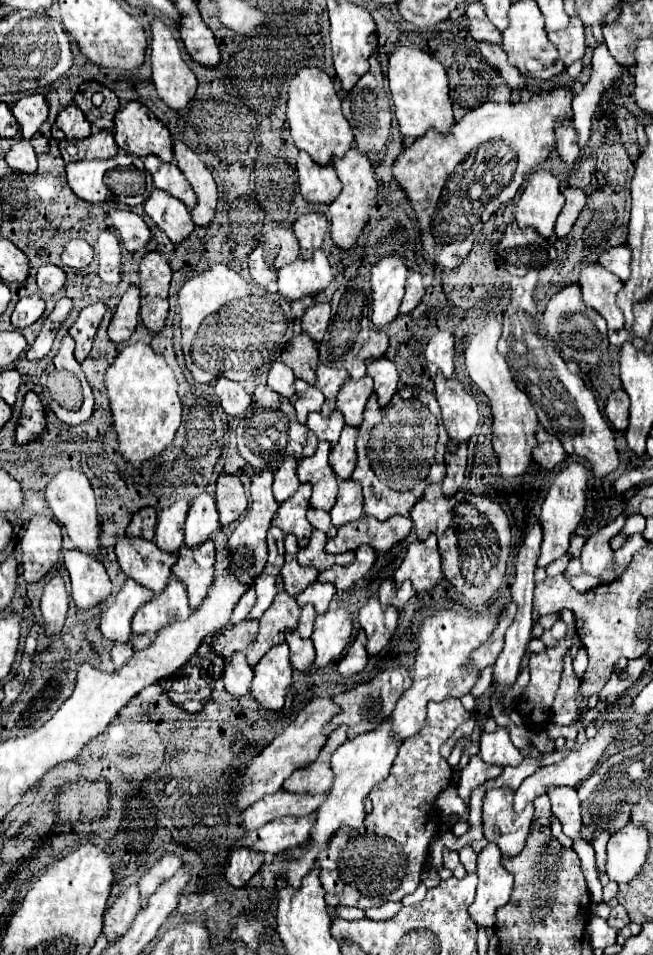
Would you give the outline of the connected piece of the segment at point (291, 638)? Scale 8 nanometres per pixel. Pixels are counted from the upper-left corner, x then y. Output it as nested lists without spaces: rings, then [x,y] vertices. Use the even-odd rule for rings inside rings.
[[[298,630],[286,632],[286,642],[290,646],[290,662],[298,670],[308,670],[314,660],[314,646],[310,638],[302,638]]]

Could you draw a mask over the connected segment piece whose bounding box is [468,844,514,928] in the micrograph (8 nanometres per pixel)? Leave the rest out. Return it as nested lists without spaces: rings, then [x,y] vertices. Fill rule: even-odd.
[[[488,844],[478,854],[478,890],[474,904],[468,908],[478,926],[492,928],[496,922],[496,910],[510,900],[514,876],[506,872],[500,858],[502,854],[496,844]]]

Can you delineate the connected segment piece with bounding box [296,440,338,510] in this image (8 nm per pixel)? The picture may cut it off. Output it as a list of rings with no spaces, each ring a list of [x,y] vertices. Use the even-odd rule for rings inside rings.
[[[326,440],[320,442],[316,454],[300,460],[298,470],[296,470],[302,482],[312,484],[310,506],[320,508],[320,510],[330,510],[332,504],[336,504],[336,494],[338,494],[338,478],[328,462],[330,448],[332,448],[330,442]]]

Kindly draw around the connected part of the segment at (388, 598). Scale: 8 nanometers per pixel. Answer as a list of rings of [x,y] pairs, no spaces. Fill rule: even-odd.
[[[384,578],[380,582],[380,590],[378,590],[378,598],[382,608],[386,606],[394,606],[398,610],[404,608],[404,604],[414,596],[414,588],[410,582],[404,582],[402,586],[396,586],[392,578]]]

